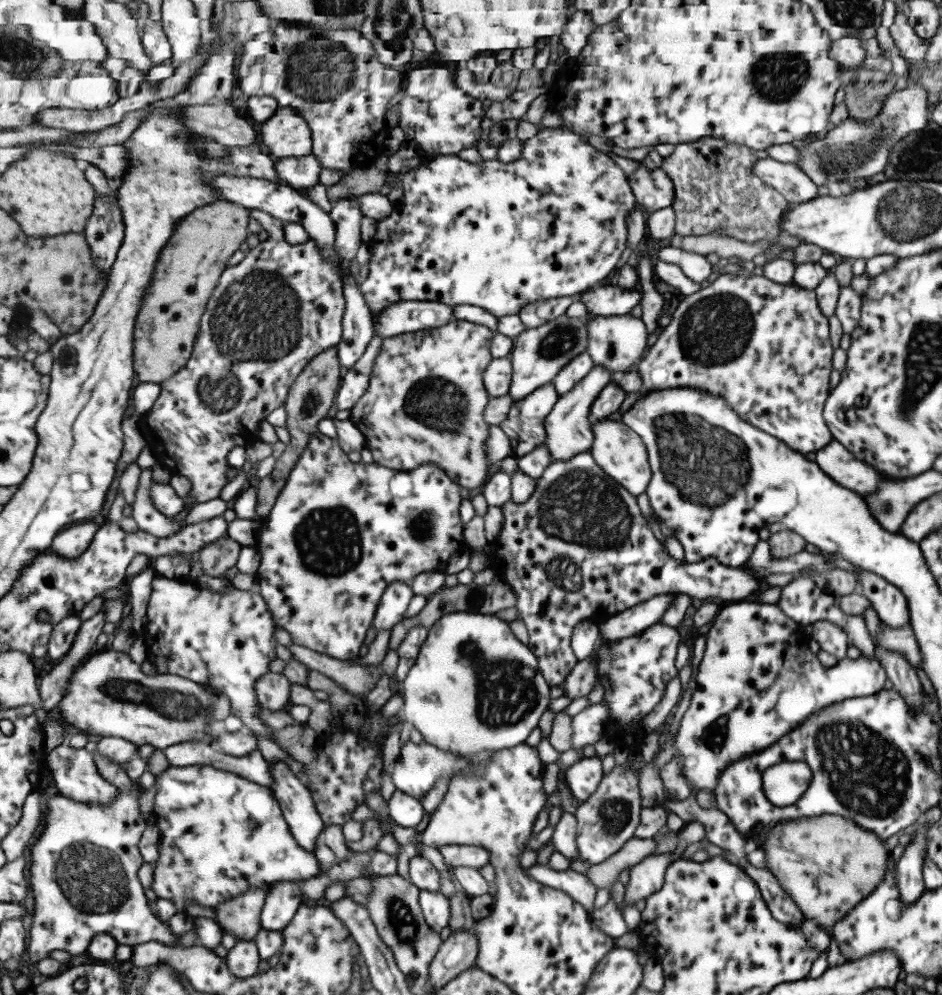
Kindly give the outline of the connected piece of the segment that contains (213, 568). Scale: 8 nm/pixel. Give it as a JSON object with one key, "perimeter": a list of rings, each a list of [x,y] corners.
{"perimeter":[[[229,534],[208,544],[203,550],[200,550],[199,560],[203,571],[213,577],[228,574],[238,563],[242,547]]]}

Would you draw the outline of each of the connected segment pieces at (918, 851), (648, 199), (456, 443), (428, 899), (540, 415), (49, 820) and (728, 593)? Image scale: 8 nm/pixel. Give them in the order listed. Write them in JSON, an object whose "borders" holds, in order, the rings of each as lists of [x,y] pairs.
{"borders":[[[[925,827],[917,829],[915,839],[907,844],[894,869],[896,887],[899,900],[902,902],[915,902],[922,896],[924,884],[921,867],[923,857],[926,856],[926,830]]],[[[643,161],[636,162],[638,163],[637,169],[626,179],[637,207],[645,215],[660,208],[670,207],[674,199],[671,179],[667,178],[661,167],[647,171]]],[[[453,319],[441,328],[406,332],[385,339],[382,352],[375,363],[375,370],[371,375],[369,388],[360,398],[360,401],[350,409],[352,412],[350,420],[365,435],[367,448],[373,452],[375,464],[406,473],[417,470],[423,465],[439,465],[439,468],[445,470],[447,475],[457,482],[461,488],[465,486],[465,488],[471,488],[471,490],[479,488],[479,486],[483,486],[491,480],[491,477],[489,477],[489,459],[487,459],[487,439],[490,435],[491,424],[486,421],[484,414],[492,397],[486,387],[485,374],[486,368],[494,360],[491,345],[495,335],[494,330],[484,324]]],[[[422,890],[420,891],[420,905],[427,924],[431,926],[431,930],[435,931],[435,934],[439,934],[446,926],[449,927],[452,906],[445,894],[440,891]]],[[[552,384],[535,389],[521,401],[515,401],[509,416],[500,424],[511,440],[515,459],[529,454],[535,447],[545,443],[544,420],[557,400],[558,394]]],[[[134,781],[135,789],[131,791],[120,791],[120,795],[116,798],[112,804],[87,804],[86,802],[77,802],[73,798],[67,798],[62,793],[56,794],[56,796],[45,796],[43,797],[43,816],[40,827],[34,836],[33,844],[29,845],[29,855],[31,856],[31,867],[30,867],[30,900],[35,899],[35,908],[33,909],[33,914],[29,916],[31,920],[27,923],[28,933],[29,933],[29,946],[27,948],[27,954],[30,960],[38,962],[49,958],[49,954],[53,950],[66,951],[72,956],[76,956],[82,959],[86,958],[88,950],[90,949],[91,942],[94,941],[99,934],[107,934],[113,936],[121,945],[128,945],[130,947],[143,944],[145,942],[159,942],[163,945],[168,945],[169,947],[179,946],[179,938],[177,934],[167,926],[166,922],[157,917],[156,911],[150,901],[147,899],[147,894],[145,894],[145,888],[141,879],[139,878],[139,871],[145,863],[142,851],[140,850],[142,834],[148,827],[145,823],[145,817],[141,815],[141,810],[139,810],[139,794],[143,789],[138,785],[137,781]]],[[[583,452],[577,457],[567,460],[567,462],[551,462],[546,466],[545,471],[541,474],[541,477],[535,480],[535,488],[533,494],[528,496],[521,504],[516,503],[513,498],[507,501],[507,504],[503,506],[503,515],[505,515],[505,526],[499,535],[499,538],[493,544],[494,552],[492,554],[492,560],[488,562],[489,567],[493,569],[499,577],[508,583],[518,596],[518,616],[522,619],[523,624],[527,630],[528,642],[527,648],[531,650],[533,656],[537,658],[537,664],[539,664],[539,670],[543,673],[543,678],[551,686],[561,685],[566,676],[570,673],[570,670],[578,662],[578,658],[574,657],[572,647],[570,646],[570,637],[575,625],[579,621],[599,620],[602,621],[605,618],[612,617],[614,614],[627,610],[636,604],[641,604],[650,598],[663,594],[685,594],[690,598],[720,598],[723,602],[737,602],[743,601],[749,596],[757,595],[758,591],[761,591],[764,586],[759,580],[753,577],[751,574],[746,574],[741,568],[731,568],[723,566],[715,560],[703,560],[701,562],[687,563],[677,561],[669,555],[661,542],[661,538],[658,534],[655,534],[643,520],[641,512],[636,504],[636,497],[627,493],[615,480],[612,480],[603,473],[603,470],[599,469],[599,466],[595,465],[589,452]]]]}

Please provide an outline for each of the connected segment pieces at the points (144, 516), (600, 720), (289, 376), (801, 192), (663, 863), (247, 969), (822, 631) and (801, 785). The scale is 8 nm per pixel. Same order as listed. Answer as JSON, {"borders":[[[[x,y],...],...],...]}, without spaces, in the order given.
{"borders":[[[[152,468],[141,470],[132,506],[132,517],[138,523],[139,529],[161,538],[183,531],[183,524],[171,520],[153,506],[151,485],[153,485]]],[[[601,699],[595,704],[588,704],[583,710],[571,717],[571,747],[583,757],[581,749],[585,744],[593,744],[604,735],[608,717],[608,702]]],[[[258,208],[250,209],[250,215],[251,218],[261,224],[261,228],[266,232],[268,238],[263,239],[261,244],[255,249],[251,249],[240,263],[228,266],[225,272],[223,272],[218,288],[214,290],[206,312],[203,315],[202,324],[200,325],[200,331],[197,335],[196,345],[194,346],[194,352],[190,361],[187,363],[187,366],[184,366],[169,381],[162,382],[160,395],[154,401],[153,407],[144,415],[144,422],[142,422],[146,442],[148,443],[147,446],[157,450],[158,457],[168,470],[172,470],[189,480],[191,488],[186,497],[187,503],[185,504],[185,510],[188,511],[195,508],[195,506],[199,506],[199,504],[219,498],[221,490],[230,482],[227,474],[231,470],[229,458],[231,450],[235,450],[235,447],[241,446],[241,444],[233,444],[231,442],[231,436],[233,434],[235,436],[241,434],[241,430],[255,434],[255,428],[261,426],[263,420],[273,410],[286,405],[291,387],[298,380],[298,376],[306,369],[306,366],[324,350],[336,347],[342,341],[344,333],[343,321],[344,314],[346,313],[346,294],[344,293],[344,280],[340,275],[340,268],[333,261],[326,259],[322,255],[322,250],[317,246],[317,242],[313,240],[313,237],[311,237],[309,242],[305,242],[305,244],[293,246],[286,240],[284,233],[285,222]]],[[[769,157],[757,159],[752,166],[752,173],[782,194],[790,205],[811,200],[818,195],[818,186],[794,163],[782,163]]],[[[672,852],[661,854],[651,853],[641,862],[634,864],[630,869],[628,869],[628,882],[627,885],[624,886],[624,899],[618,908],[621,908],[621,906],[627,902],[634,904],[640,898],[644,899],[646,896],[653,894],[656,890],[659,890],[664,881],[666,866],[671,864],[671,861],[673,860],[674,858]]],[[[238,941],[228,950],[225,957],[231,971],[239,978],[249,978],[257,974],[261,964],[260,952],[255,941]]],[[[829,621],[813,622],[809,637],[817,642],[820,650],[831,654],[835,660],[841,660],[845,657],[849,638],[847,638],[846,632],[835,623]]],[[[778,762],[763,770],[761,790],[771,804],[789,806],[807,790],[811,775],[810,768],[804,762]]]]}

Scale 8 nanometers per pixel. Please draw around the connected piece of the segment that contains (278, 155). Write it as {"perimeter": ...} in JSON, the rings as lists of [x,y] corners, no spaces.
{"perimeter":[[[280,107],[277,113],[258,127],[262,144],[276,159],[306,157],[314,152],[310,123],[295,108]]]}

